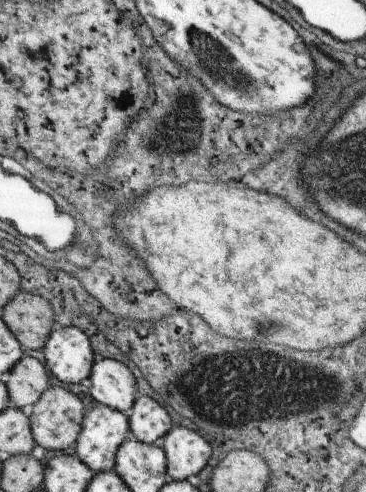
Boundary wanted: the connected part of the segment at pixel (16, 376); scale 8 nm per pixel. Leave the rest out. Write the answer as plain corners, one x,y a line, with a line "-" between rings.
25,354
9,374
5,385
9,392
9,400
14,402
16,407
24,408
27,404
34,406
42,393
50,387
48,368
38,359

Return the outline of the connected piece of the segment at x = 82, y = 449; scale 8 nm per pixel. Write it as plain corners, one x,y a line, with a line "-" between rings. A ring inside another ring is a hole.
97,403
92,408
89,408
85,414
81,431
74,445
76,446
76,455
95,474
114,470
118,449
126,440
126,432
128,432
129,428
128,413

